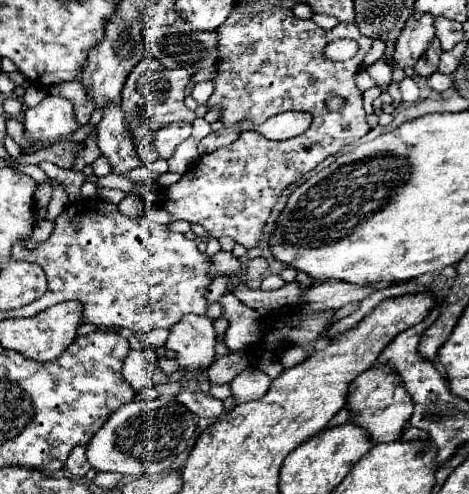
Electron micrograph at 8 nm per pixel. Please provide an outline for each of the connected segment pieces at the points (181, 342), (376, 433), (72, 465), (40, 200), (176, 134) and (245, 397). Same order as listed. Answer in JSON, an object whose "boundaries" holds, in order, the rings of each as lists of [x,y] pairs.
{"boundaries":[[[[189,315],[181,319],[167,339],[167,349],[175,353],[179,369],[185,369],[181,385],[185,389],[199,389],[197,377],[203,375],[217,359],[215,355],[215,329],[209,317]]],[[[373,367],[361,373],[349,385],[347,409],[351,415],[349,419],[367,431],[371,443],[391,443],[401,439],[407,427],[407,421],[413,413],[413,403],[411,403],[411,397],[405,393],[405,387],[399,383],[399,377],[395,377],[393,369]]],[[[77,445],[73,451],[71,451],[71,455],[67,457],[67,463],[65,463],[65,467],[67,467],[67,471],[69,473],[73,473],[73,475],[77,475],[77,477],[83,477],[89,469],[91,469],[91,465],[89,465],[89,461],[87,461],[87,457],[85,457],[85,445]]],[[[49,183],[38,185],[35,192],[35,203],[39,208],[47,207],[52,197],[53,188]]],[[[173,123],[171,127],[163,127],[159,131],[155,131],[155,147],[161,155],[161,159],[169,159],[177,145],[183,143],[185,139],[189,139],[191,135],[191,125],[189,123]]],[[[249,367],[231,381],[231,391],[237,403],[241,403],[241,401],[251,401],[261,397],[269,389],[269,385],[271,385],[271,377],[267,377],[259,369]]]]}

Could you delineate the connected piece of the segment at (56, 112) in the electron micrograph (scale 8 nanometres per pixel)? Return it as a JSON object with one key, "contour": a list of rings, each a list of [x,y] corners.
{"contour":[[[47,95],[37,107],[29,107],[25,111],[25,129],[31,143],[67,137],[77,127],[73,105],[65,97]]]}

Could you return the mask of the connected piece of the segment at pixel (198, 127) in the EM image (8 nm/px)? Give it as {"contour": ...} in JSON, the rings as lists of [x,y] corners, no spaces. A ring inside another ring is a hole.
{"contour":[[[195,119],[195,121],[193,121],[193,139],[201,141],[201,139],[207,137],[209,133],[211,133],[211,127],[209,127],[209,123],[207,123],[205,119]]]}

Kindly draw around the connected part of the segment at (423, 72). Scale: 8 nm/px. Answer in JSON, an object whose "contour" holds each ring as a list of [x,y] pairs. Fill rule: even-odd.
{"contour":[[[435,37],[435,43],[433,43],[431,49],[423,55],[423,59],[419,59],[419,63],[415,63],[413,71],[415,71],[417,75],[421,75],[421,77],[433,75],[433,73],[437,71],[437,67],[439,67],[439,57],[441,57],[441,53],[443,53],[443,49],[441,49],[441,45],[439,45],[439,39]]]}

